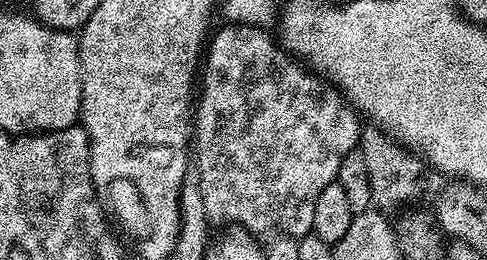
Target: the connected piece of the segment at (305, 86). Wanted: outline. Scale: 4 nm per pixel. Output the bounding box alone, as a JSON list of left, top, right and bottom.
[195,23,363,237]

